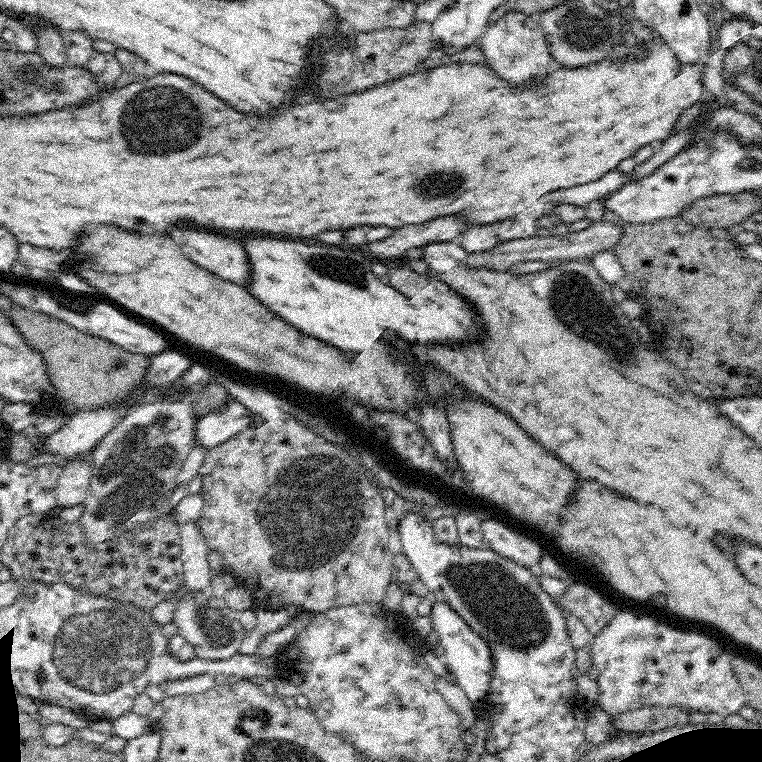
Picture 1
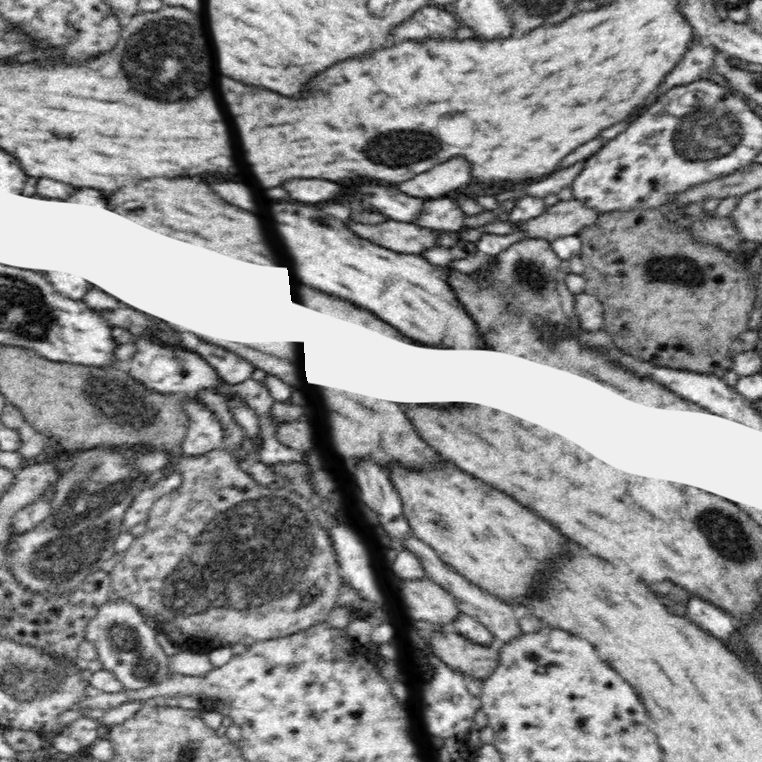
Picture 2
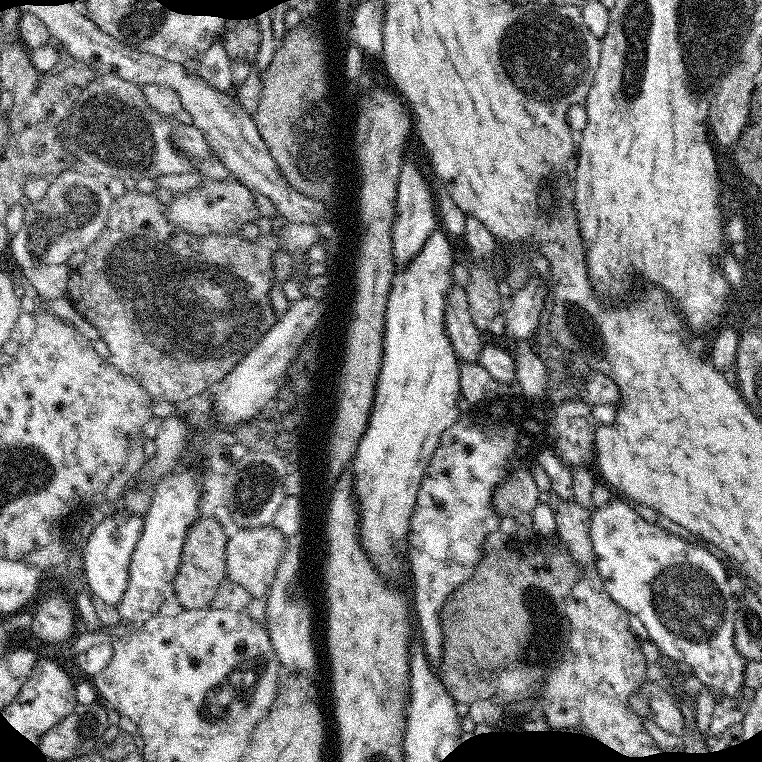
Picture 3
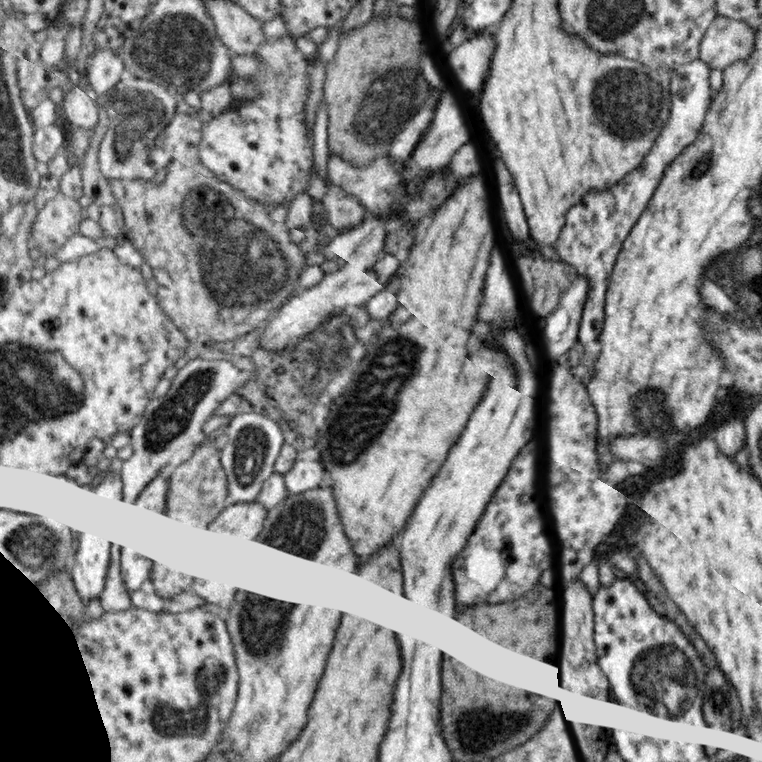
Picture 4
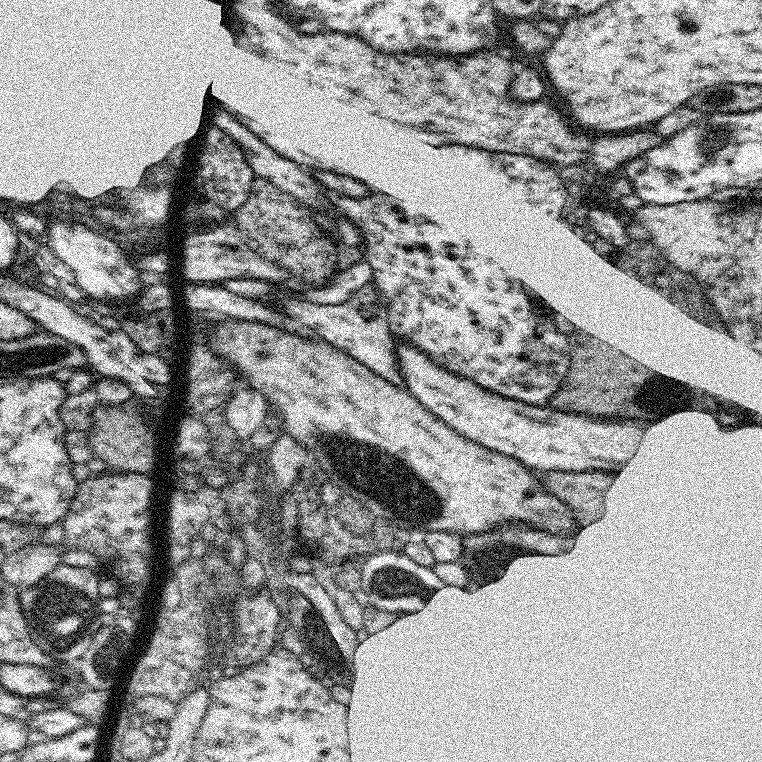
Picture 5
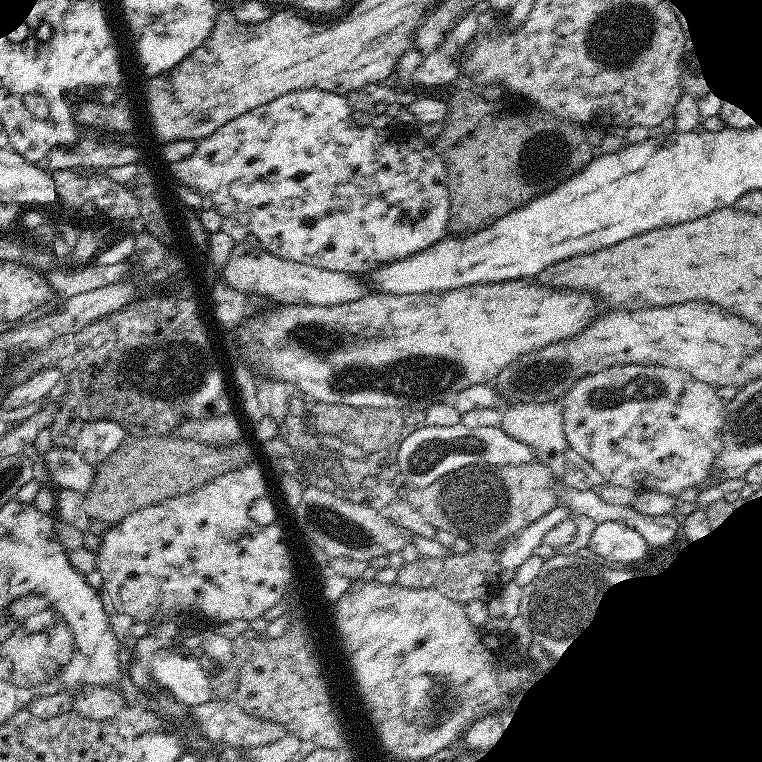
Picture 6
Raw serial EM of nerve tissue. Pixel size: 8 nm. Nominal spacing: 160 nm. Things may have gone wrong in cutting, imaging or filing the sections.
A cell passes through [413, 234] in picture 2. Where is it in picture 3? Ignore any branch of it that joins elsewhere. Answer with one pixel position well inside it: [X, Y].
[466, 340]

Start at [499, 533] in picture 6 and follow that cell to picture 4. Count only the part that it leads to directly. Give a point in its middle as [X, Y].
[197, 493]

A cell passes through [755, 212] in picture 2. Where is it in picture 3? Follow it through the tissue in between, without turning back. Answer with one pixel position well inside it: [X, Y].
[667, 716]

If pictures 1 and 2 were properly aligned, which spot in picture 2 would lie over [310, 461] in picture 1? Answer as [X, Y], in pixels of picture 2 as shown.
[252, 501]

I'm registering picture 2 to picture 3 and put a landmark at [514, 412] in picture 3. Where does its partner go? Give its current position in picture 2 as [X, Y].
[461, 234]

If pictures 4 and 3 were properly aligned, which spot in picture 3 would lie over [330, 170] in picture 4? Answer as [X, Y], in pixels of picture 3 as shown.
[284, 214]

